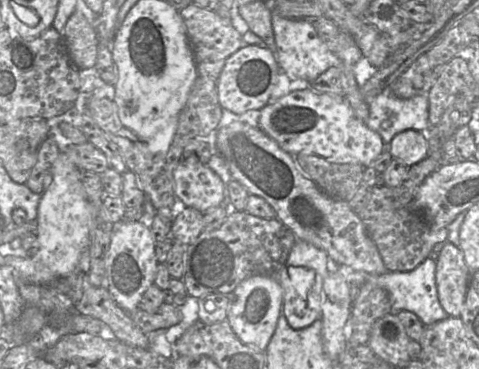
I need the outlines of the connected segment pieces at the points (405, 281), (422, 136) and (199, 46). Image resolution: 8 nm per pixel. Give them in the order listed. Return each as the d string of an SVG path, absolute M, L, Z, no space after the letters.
M427 257L419 266L409 272L393 272L386 270L380 275L369 275L368 282L375 283L377 286L388 292L391 301L391 311L399 312L407 310L419 317L426 325L435 324L447 317L446 312L440 305L435 281L436 260Z
M405 130L397 134L389 144L392 159L407 167L412 167L429 154L426 133Z
M195 2L180 12L185 23L199 76L218 80L226 60L242 49L241 47L247 46L243 36L230 20L231 13L228 9L220 6L216 11L201 8Z

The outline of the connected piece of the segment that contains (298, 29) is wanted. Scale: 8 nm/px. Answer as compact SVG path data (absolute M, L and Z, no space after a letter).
M274 14L273 29L276 44L276 53L274 54L280 70L290 80L305 80L311 84L330 67L341 65L341 60L320 39L311 23L303 20L288 19Z

